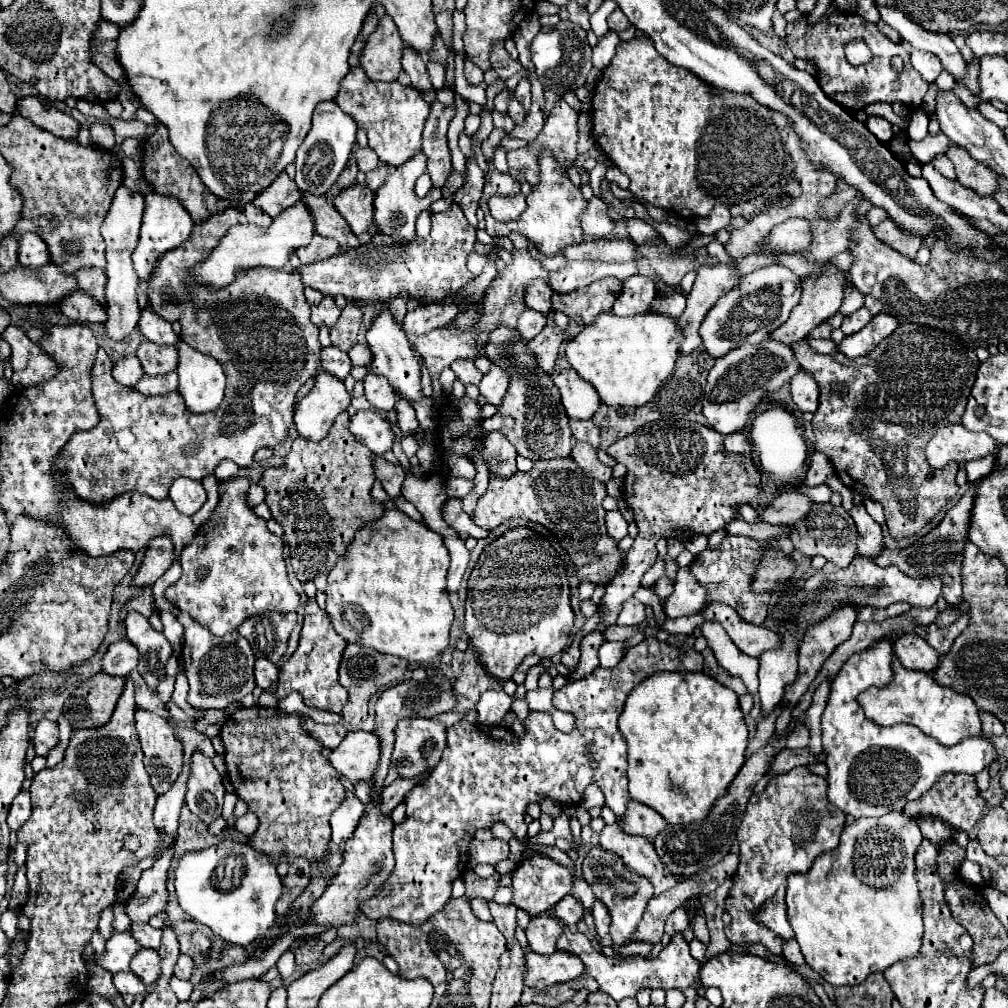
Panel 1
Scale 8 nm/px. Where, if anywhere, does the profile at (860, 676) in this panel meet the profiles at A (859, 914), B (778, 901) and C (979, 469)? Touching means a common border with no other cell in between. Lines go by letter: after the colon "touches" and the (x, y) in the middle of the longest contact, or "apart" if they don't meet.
A: touches (879, 816)
B: apart
C: apart

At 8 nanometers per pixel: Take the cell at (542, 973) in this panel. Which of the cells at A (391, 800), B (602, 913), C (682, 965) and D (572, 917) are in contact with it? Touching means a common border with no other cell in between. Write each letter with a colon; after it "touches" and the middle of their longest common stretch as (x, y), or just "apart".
A: apart
B: apart
C: touches (576, 955)
D: apart

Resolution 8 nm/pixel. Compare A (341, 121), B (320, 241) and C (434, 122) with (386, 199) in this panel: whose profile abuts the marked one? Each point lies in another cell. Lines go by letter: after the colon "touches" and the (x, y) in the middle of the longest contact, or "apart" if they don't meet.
A: apart
B: apart
C: touches (426, 160)

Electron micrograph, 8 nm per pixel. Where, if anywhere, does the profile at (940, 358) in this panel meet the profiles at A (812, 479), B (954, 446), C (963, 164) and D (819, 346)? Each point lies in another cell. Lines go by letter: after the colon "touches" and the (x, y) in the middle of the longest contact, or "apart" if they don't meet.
A: touches (828, 459)
B: touches (926, 444)
C: apart
D: touches (817, 351)

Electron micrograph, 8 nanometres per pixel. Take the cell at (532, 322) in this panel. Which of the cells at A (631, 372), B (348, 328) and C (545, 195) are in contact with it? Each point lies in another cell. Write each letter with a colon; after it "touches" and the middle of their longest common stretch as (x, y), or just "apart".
A: apart
B: apart
C: apart

